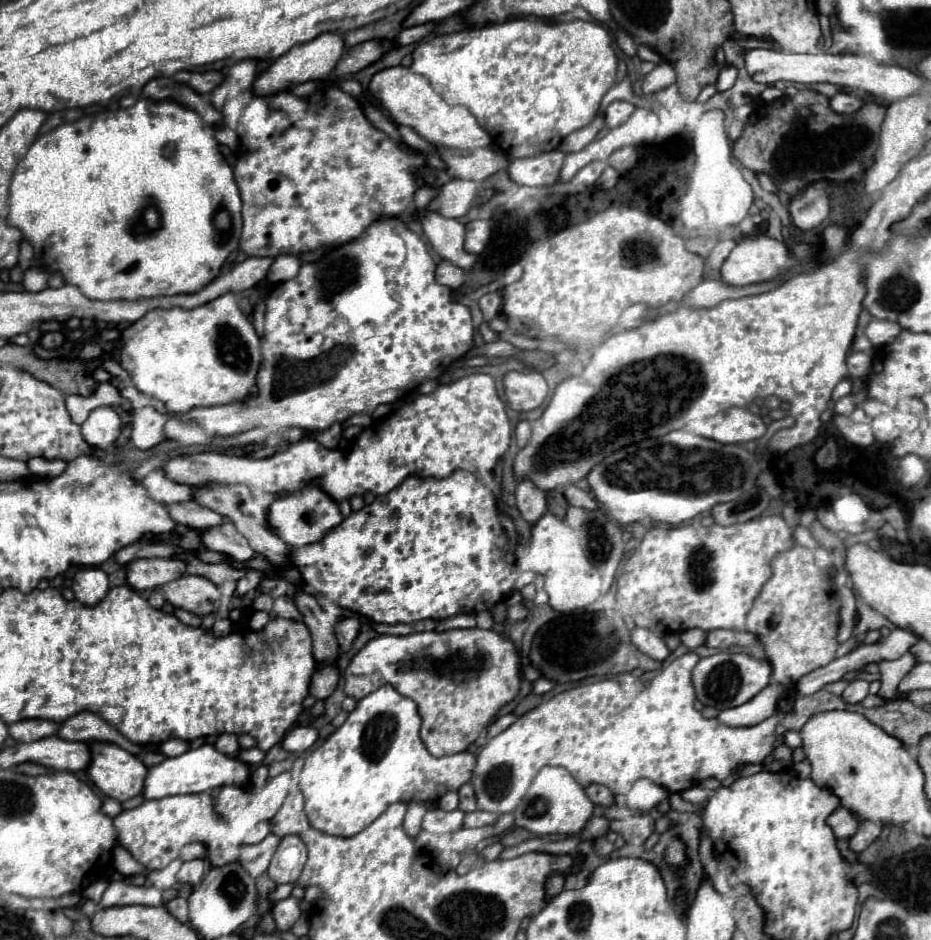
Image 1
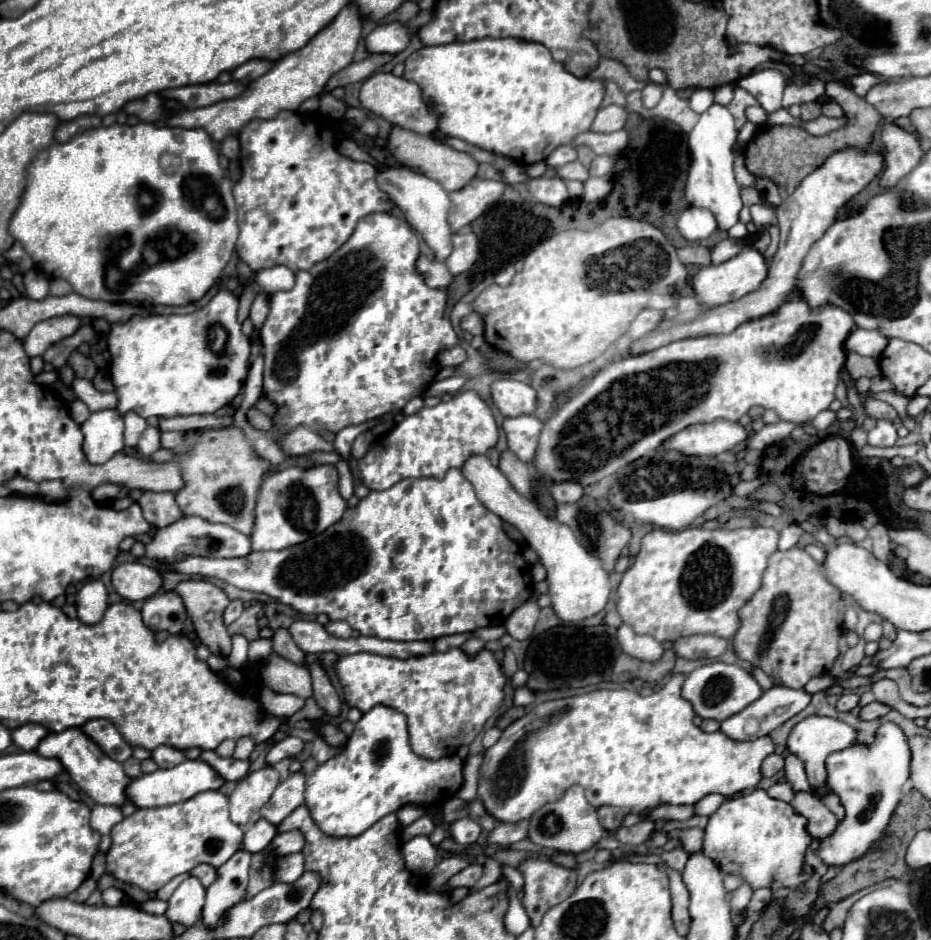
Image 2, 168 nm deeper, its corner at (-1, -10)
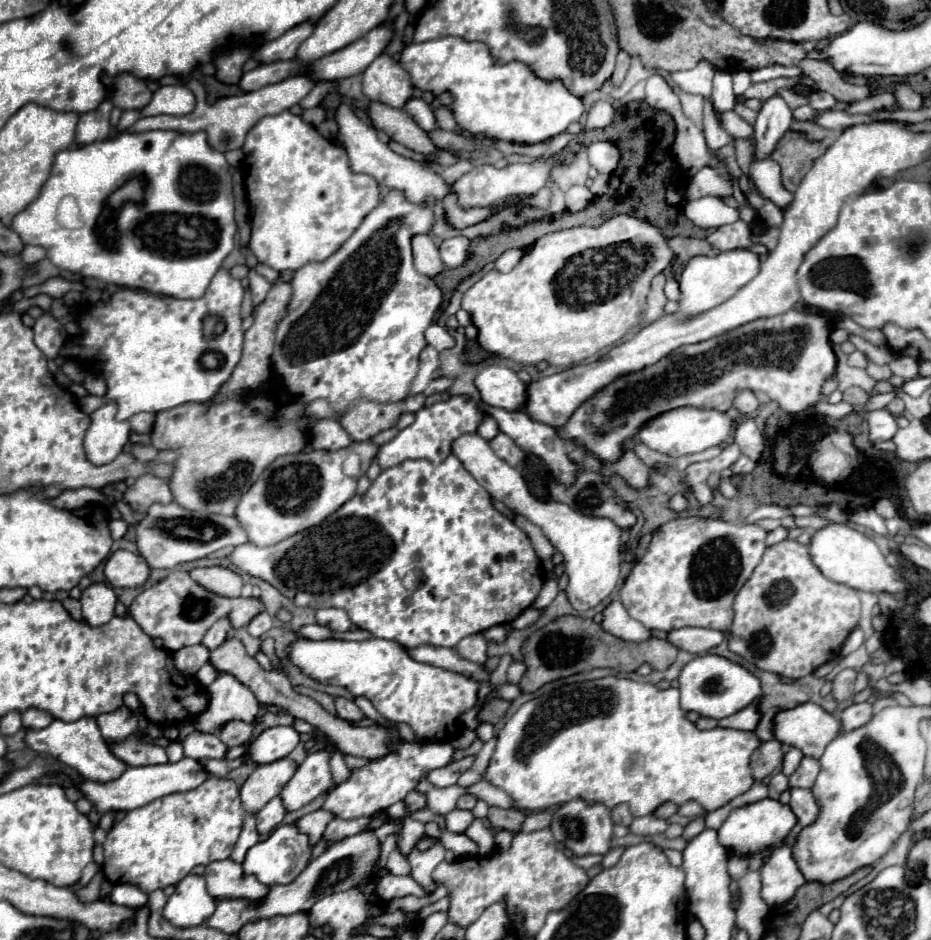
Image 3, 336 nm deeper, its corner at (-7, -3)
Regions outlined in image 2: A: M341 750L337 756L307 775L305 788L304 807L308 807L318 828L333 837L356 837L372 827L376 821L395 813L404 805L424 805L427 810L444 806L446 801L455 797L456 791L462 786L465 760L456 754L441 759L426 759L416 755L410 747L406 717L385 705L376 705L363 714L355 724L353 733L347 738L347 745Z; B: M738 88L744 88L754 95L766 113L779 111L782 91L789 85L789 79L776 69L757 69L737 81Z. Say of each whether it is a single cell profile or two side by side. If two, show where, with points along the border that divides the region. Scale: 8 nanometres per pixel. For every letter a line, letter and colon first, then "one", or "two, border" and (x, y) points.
A: one
B: one

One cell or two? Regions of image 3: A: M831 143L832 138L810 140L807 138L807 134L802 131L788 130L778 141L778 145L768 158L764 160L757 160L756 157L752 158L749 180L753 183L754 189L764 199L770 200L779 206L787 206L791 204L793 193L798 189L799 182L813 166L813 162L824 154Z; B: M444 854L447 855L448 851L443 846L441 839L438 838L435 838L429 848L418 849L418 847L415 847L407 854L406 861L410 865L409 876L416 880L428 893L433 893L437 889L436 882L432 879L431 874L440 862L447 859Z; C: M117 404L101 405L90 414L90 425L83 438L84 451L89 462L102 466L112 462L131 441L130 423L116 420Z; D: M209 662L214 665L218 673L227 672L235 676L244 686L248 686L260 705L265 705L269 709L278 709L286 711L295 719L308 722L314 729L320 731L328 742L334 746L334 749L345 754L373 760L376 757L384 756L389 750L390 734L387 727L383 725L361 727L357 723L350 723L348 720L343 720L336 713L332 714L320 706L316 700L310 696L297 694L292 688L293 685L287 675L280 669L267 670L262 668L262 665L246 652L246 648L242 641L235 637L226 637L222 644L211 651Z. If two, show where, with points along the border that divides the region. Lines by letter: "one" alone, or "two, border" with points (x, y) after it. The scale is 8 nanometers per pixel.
A: two, border (769, 157), (779, 166), (782, 184), (792, 193)
B: one
C: one
D: one

